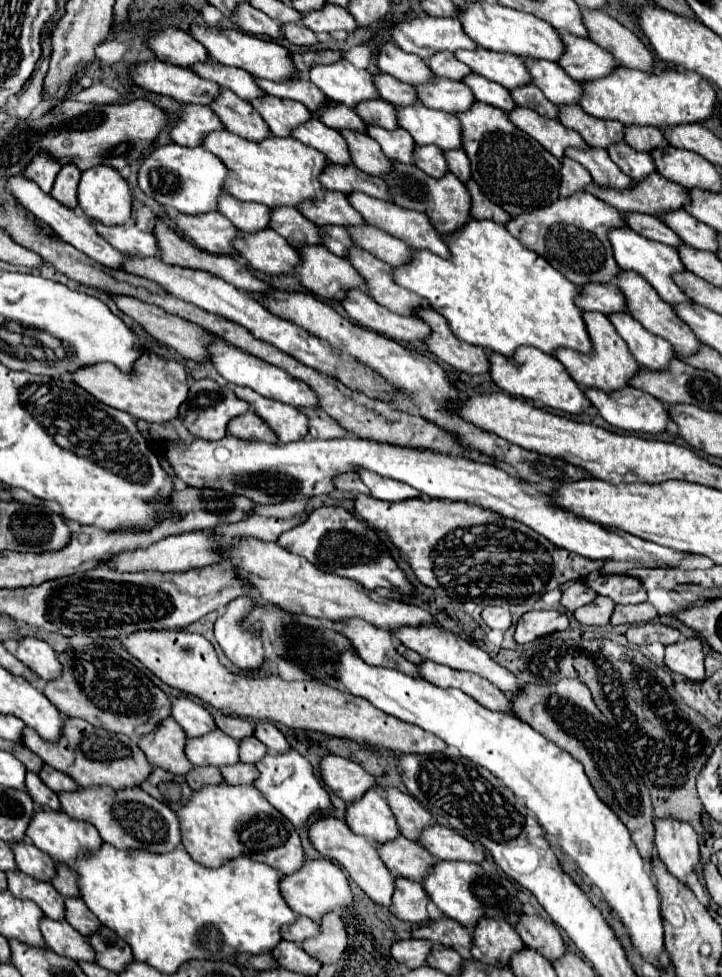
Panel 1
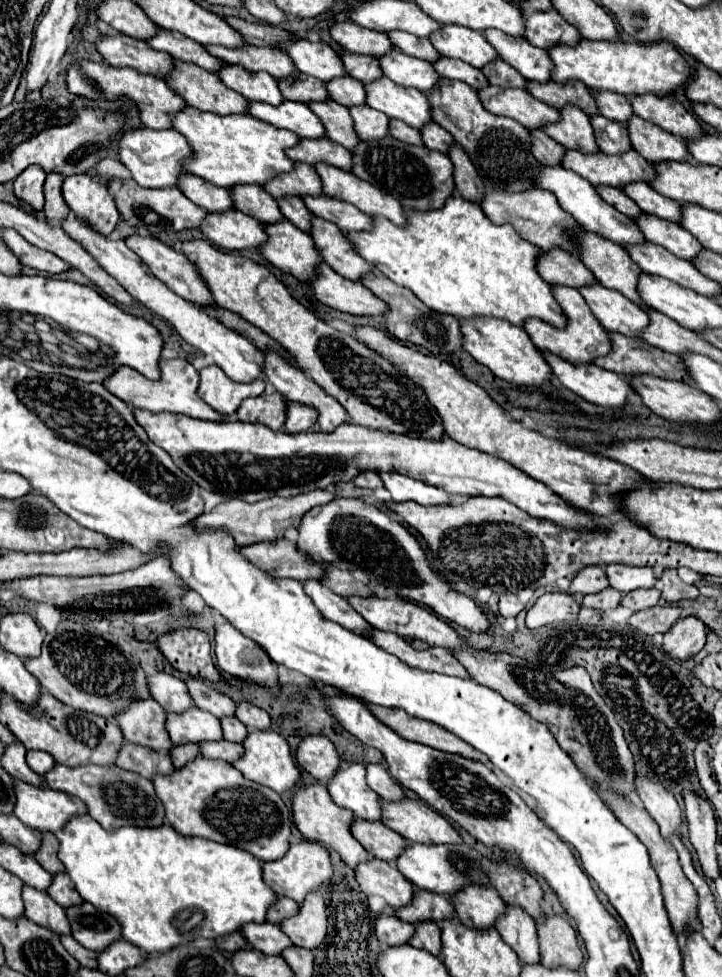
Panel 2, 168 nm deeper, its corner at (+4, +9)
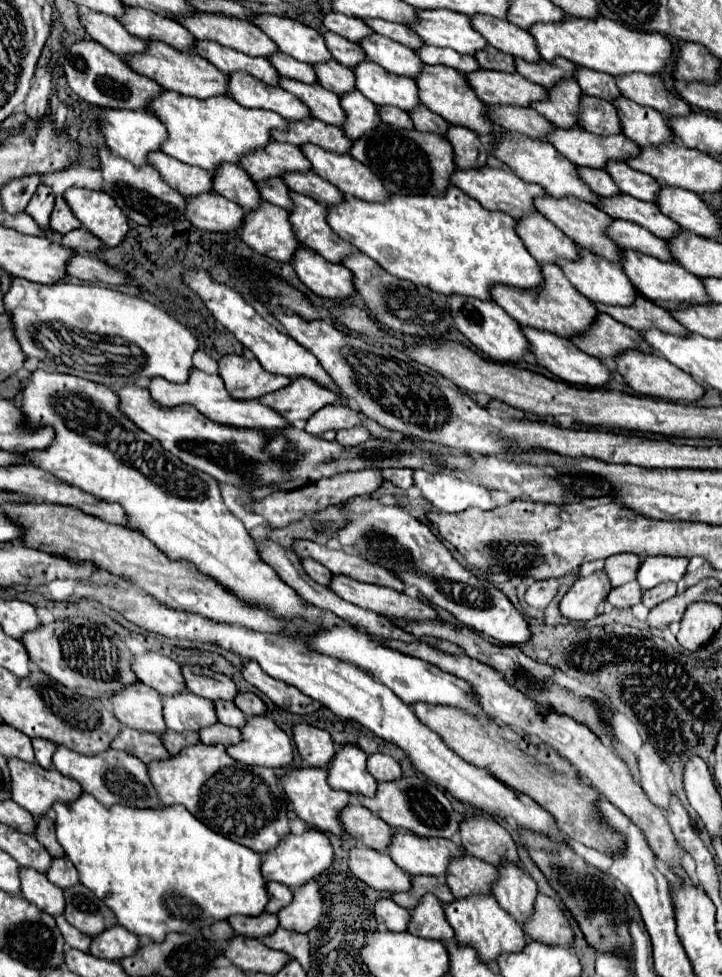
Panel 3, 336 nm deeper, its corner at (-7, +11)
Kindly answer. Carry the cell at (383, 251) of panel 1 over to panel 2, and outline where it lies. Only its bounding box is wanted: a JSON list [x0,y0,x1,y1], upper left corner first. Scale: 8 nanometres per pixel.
[303,197,373,231]

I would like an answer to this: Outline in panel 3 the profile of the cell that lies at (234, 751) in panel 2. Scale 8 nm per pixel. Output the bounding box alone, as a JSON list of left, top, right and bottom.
[198,723,240,747]

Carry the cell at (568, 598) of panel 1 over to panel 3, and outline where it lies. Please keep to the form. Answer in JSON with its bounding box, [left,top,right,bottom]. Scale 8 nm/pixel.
[604,553,642,587]

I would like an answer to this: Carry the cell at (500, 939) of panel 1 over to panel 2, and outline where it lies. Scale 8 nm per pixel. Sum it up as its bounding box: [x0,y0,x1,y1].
[451,885,505,931]

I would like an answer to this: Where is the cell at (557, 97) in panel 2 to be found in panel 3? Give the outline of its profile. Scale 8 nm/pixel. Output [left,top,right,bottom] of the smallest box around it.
[514,57,576,89]

